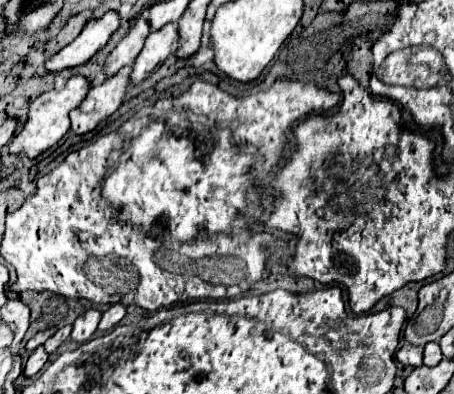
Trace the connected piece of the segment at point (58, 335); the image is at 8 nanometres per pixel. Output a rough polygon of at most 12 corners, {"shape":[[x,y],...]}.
{"shape":[[72,325],[58,329],[44,349],[52,355],[70,335]]}

